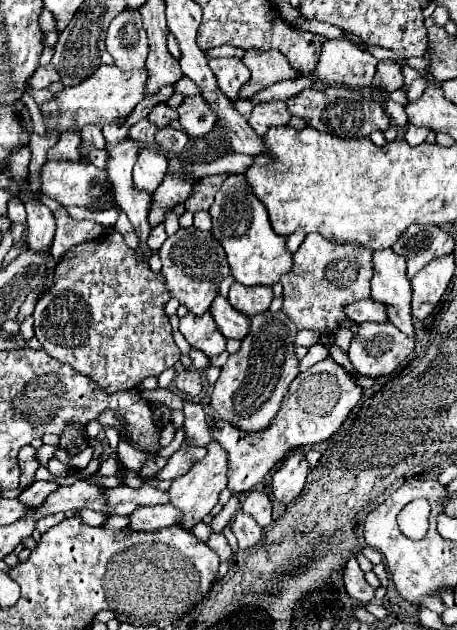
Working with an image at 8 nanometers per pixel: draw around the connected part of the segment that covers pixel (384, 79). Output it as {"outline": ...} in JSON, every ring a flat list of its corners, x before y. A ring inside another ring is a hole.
{"outline":[[392,60,378,62,378,70,376,70,376,76,374,76,374,82,372,84,380,84,388,92,394,92,396,88,402,86,402,76,396,70,402,70,402,68,396,62,392,62]]}

